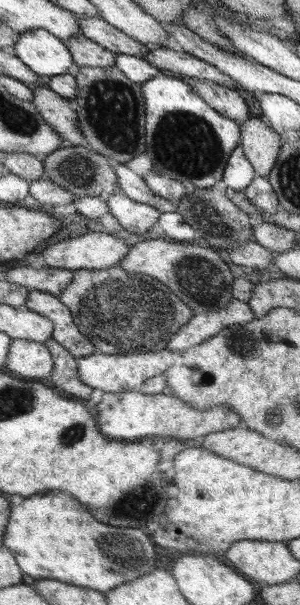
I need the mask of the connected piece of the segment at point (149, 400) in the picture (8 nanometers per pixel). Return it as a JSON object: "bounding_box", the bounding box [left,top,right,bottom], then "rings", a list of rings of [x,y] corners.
{"bounding_box":[94,392,245,441],"rings":[[[107,392],[96,406],[94,420],[108,440],[138,441],[139,439],[170,438],[190,440],[212,432],[245,428],[241,418],[225,405],[210,410],[194,410],[182,399],[172,395],[146,395],[141,392]]]}

